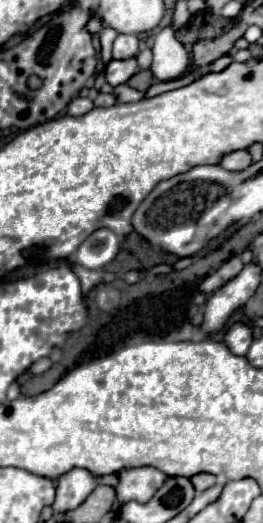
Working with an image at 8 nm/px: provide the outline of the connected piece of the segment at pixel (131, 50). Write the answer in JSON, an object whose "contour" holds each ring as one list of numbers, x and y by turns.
{"contour":[[118,34,116,40,114,40,112,58,114,60,124,60,124,58,132,58,136,54,138,54,138,36]]}

